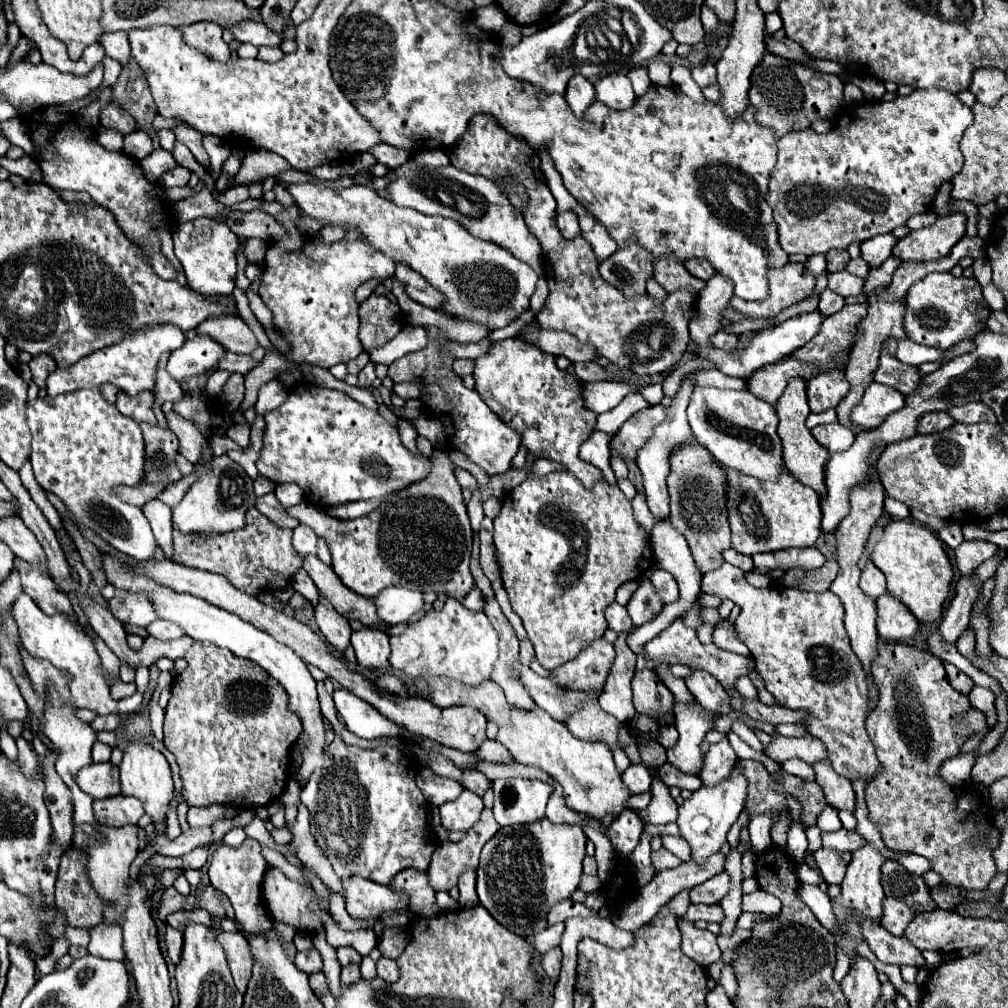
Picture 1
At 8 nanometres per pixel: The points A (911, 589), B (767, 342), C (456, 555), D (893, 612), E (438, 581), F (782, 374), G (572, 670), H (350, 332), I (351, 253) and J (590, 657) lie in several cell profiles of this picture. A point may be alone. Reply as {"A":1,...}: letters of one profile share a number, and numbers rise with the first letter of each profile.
{"A":1,"B":2,"C":3,"D":4,"E":3,"F":5,"G":6,"H":7,"I":7,"J":6}

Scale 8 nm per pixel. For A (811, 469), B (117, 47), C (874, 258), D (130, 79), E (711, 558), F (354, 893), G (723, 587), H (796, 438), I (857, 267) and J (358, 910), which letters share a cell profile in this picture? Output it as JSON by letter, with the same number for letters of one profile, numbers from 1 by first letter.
{"A":1,"B":2,"C":3,"D":4,"E":5,"F":6,"G":7,"H":1,"I":8,"J":6}

